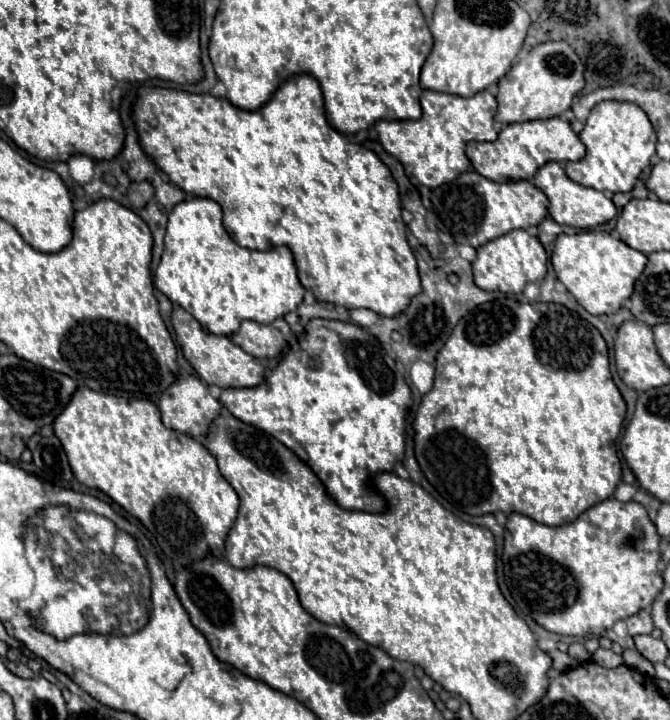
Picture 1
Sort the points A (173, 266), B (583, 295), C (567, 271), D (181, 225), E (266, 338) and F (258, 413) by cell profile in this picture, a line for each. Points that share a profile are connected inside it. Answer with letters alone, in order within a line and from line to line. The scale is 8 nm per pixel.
A D
B C
E
F

